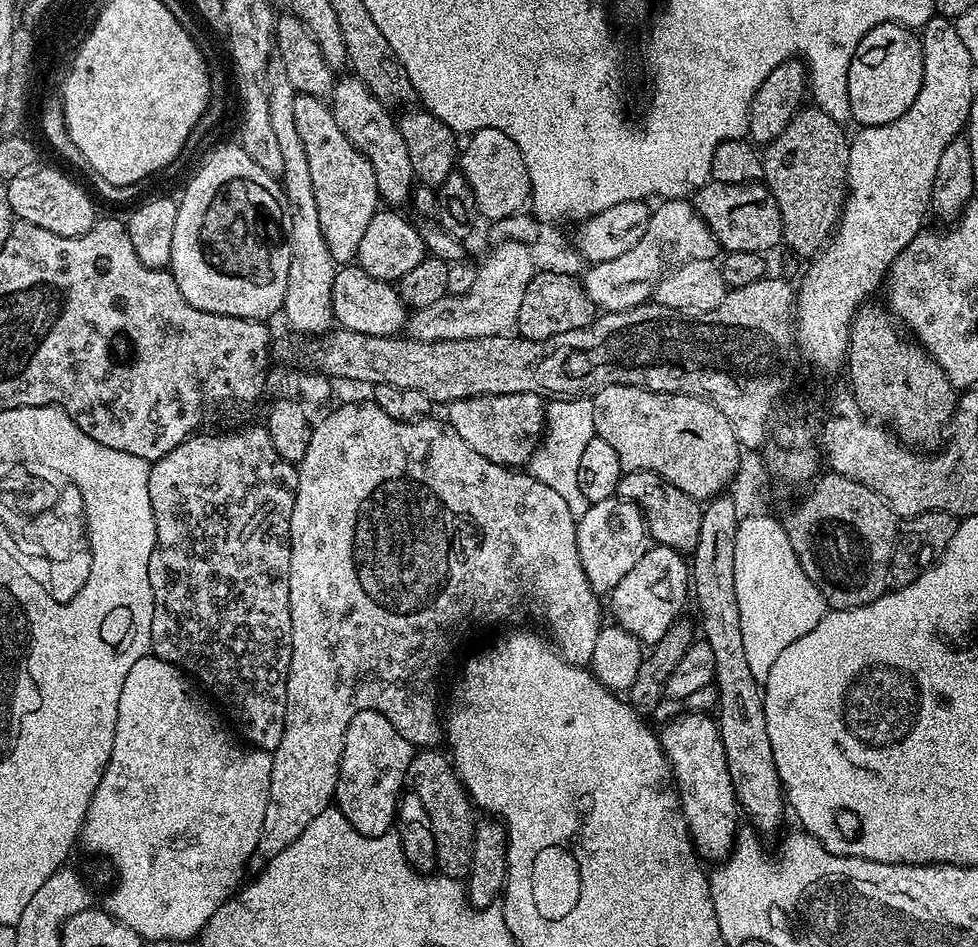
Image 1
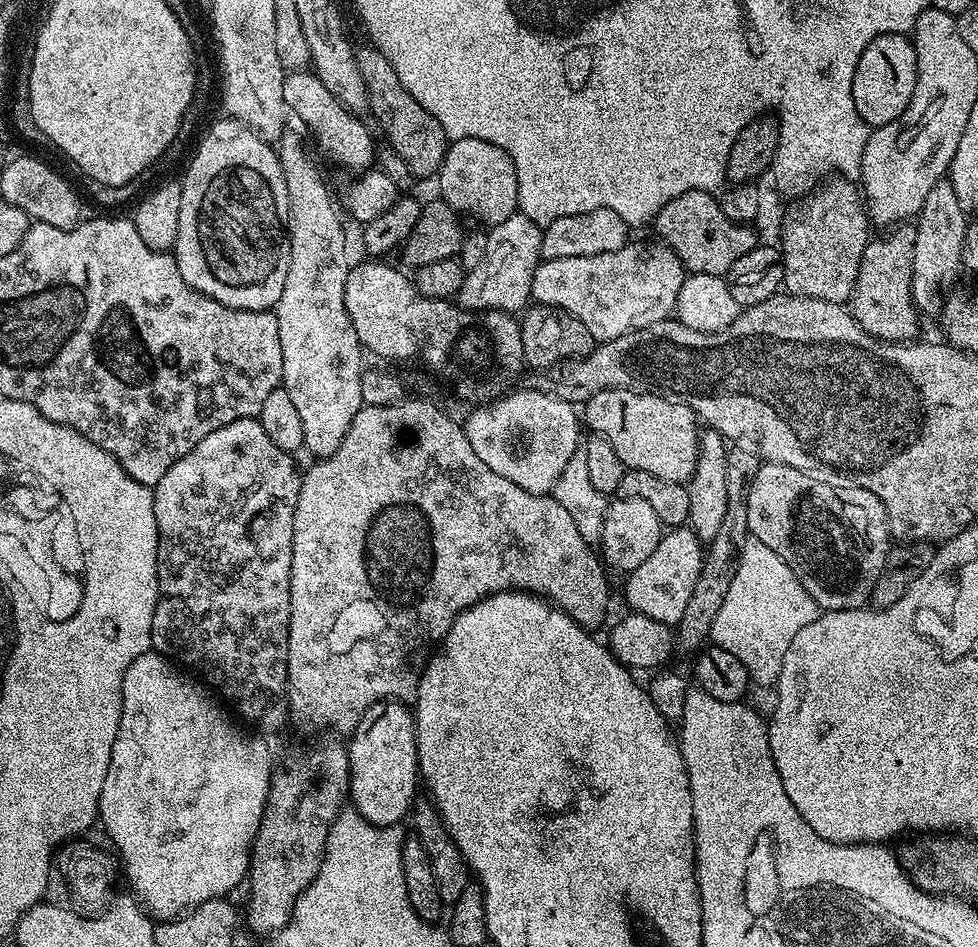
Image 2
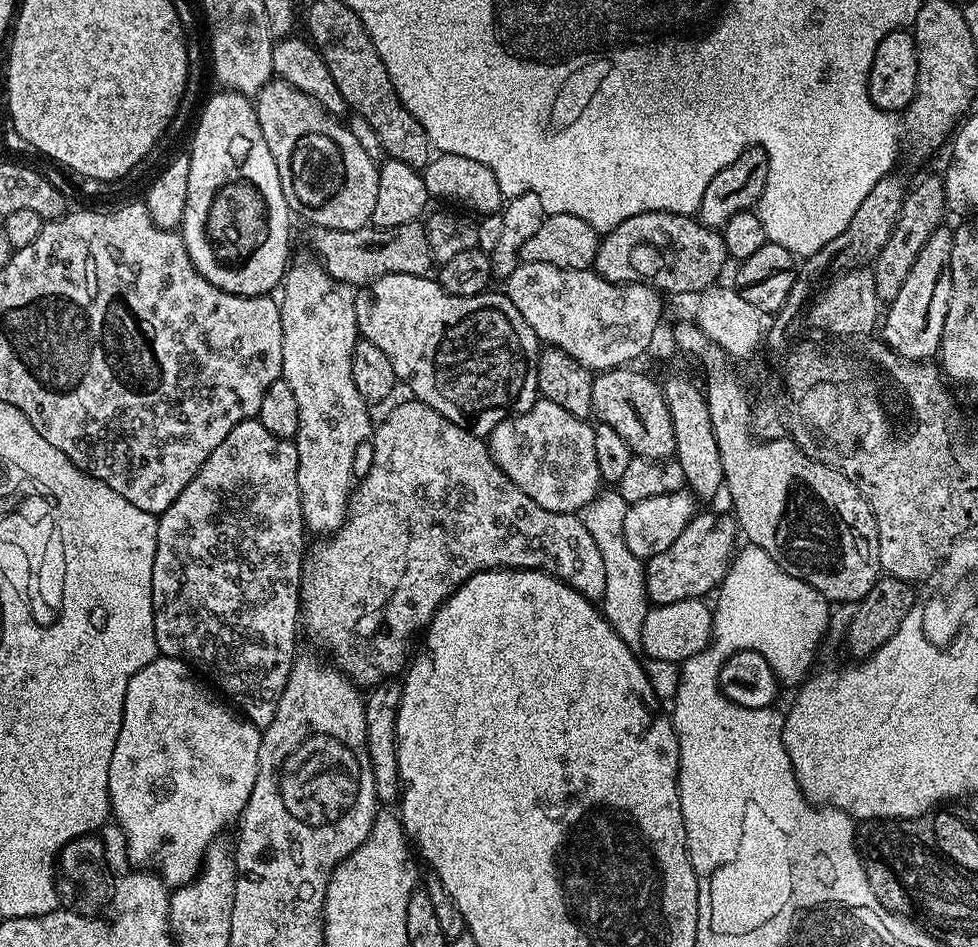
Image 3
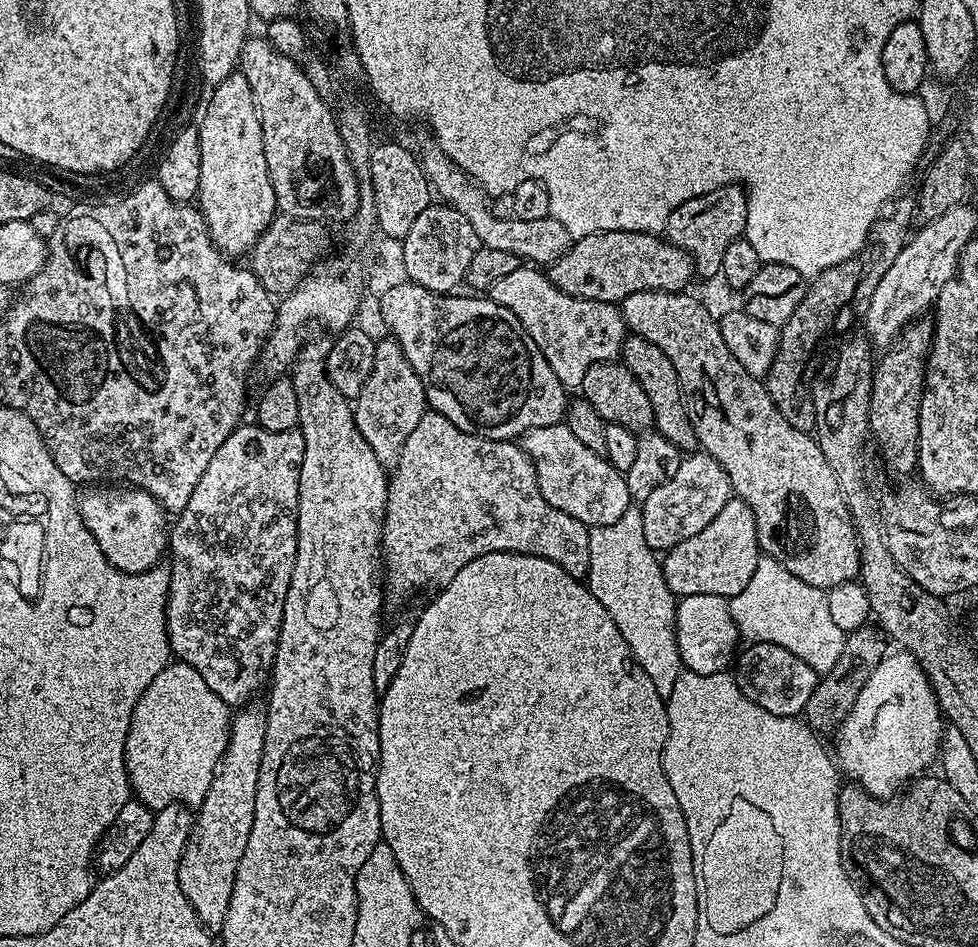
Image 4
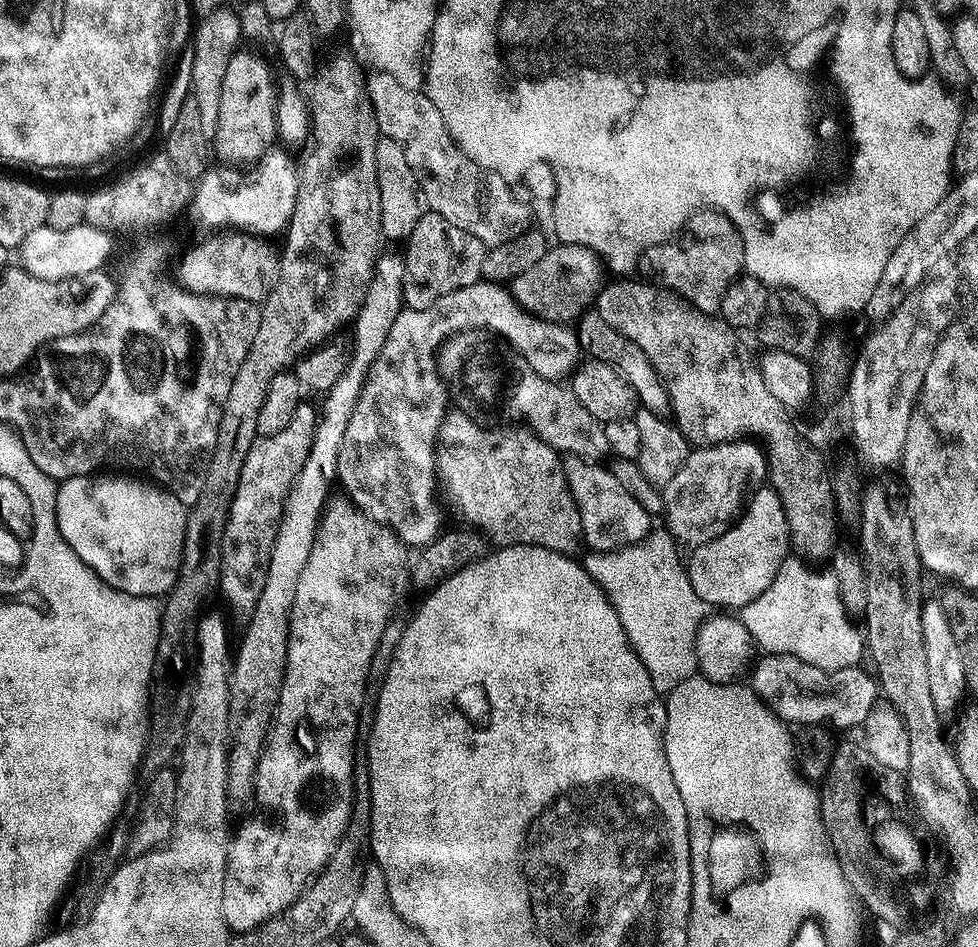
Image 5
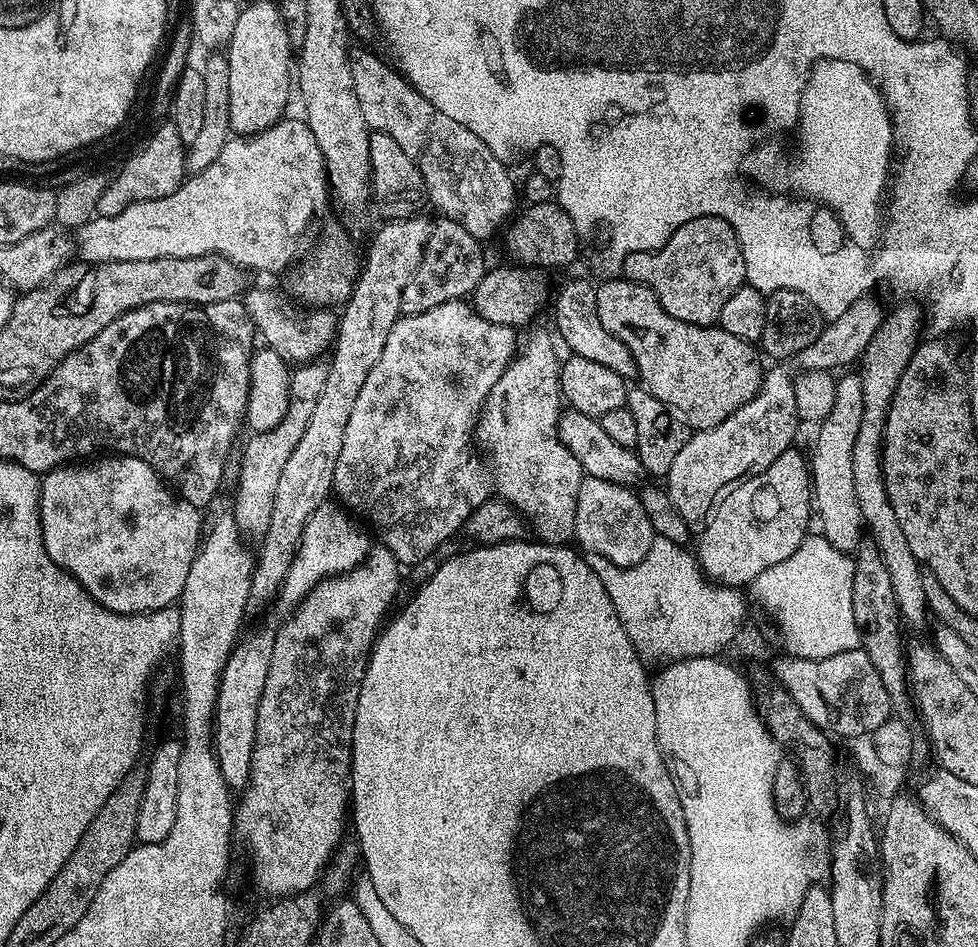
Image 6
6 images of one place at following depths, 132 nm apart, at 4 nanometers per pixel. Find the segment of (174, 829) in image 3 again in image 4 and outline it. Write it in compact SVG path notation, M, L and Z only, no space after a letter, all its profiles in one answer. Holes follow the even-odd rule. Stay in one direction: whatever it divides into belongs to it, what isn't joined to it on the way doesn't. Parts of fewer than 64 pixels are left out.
M169 662L161 667L158 678L144 688L142 698L136 699L134 714L129 716L130 726L126 734L124 765L128 771L130 792L147 808L159 810L171 804L183 804L189 809L199 809L206 798L206 790L214 782L222 754L228 745L232 729L233 709L228 707L210 686L202 679L202 674L189 664Z

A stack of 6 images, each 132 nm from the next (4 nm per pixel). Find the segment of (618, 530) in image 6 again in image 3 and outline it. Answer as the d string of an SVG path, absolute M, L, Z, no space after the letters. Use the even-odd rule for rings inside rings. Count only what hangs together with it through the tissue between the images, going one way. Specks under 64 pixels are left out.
M540 398L534 406L530 406L530 410L526 410L526 414L507 416L498 422L498 426L494 426L492 433L486 437L486 443L492 461L502 470L502 474L506 474L506 478L510 478L510 482L526 494L526 498L538 502L538 506L546 510L579 513L601 491L602 481L594 455L593 425L588 420L574 418L574 414L562 410L562 406L555 402Z

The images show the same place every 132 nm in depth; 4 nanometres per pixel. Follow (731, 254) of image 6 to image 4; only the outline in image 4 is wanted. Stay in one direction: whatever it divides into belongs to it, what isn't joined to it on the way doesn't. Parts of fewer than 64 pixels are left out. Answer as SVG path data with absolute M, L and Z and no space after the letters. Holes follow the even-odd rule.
M724 184L698 198L690 198L690 202L678 206L678 210L674 210L674 214L670 214L668 219L666 239L669 244L678 246L686 250L686 254L690 254L697 277L717 275L730 242L743 237L747 209L747 191L738 184Z

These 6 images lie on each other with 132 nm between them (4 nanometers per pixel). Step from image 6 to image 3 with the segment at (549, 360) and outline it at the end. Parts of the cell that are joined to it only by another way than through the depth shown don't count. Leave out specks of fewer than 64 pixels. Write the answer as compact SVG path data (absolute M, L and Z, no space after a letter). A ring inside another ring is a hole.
M408 398L405 404L400 404L384 421L375 425L370 437L372 452L372 465L364 476L364 481L355 485L352 498L348 501L348 517L337 532L331 533L327 538L320 538L316 545L307 549L304 557L304 573L300 575L300 619L302 632L309 636L320 648L325 648L332 657L331 663L339 668L353 684L361 689L368 690L381 684L384 680L399 677L405 671L410 660L408 647L412 639L419 637L432 621L435 612L444 605L444 601L460 589L474 574L488 572L492 568L515 568L517 570L531 570L545 572L558 578L563 584L568 584L578 590L587 600L593 602L603 601L606 590L606 570L602 566L602 554L590 538L590 530L580 521L579 515L571 512L551 512L538 502L526 498L506 474L492 461L492 455L487 443L481 437L470 434L462 426L450 422L438 410L426 406L415 398Z

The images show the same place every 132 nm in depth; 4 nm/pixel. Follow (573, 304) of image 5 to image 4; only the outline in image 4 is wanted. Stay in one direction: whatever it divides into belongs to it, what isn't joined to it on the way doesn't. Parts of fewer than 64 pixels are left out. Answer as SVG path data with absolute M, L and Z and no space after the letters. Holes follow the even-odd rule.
M599 232L573 239L571 246L550 265L546 272L552 284L566 294L583 300L606 302L619 305L630 294L639 292L682 292L694 280L694 269L690 254L678 246L669 244L667 239L650 232Z

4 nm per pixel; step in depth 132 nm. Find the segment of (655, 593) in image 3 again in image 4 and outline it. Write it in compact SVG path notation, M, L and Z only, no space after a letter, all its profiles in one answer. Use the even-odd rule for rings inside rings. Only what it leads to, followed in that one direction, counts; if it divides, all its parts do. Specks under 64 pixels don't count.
M733 498L722 506L718 518L714 518L710 526L663 553L664 581L677 598L694 594L718 594L731 598L739 594L746 582L750 582L761 555L752 511L744 500Z

